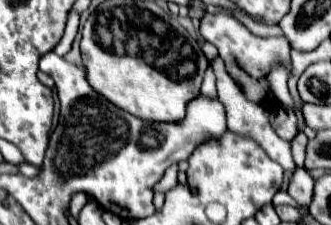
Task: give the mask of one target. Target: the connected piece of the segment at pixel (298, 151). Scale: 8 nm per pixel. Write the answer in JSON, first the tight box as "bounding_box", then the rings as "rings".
{"bounding_box":[290,131,308,167],"rings":[[[302,131],[298,133],[290,143],[292,156],[298,167],[304,166],[307,143],[308,138]]]}

